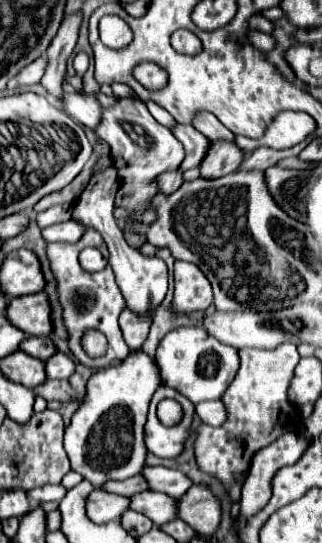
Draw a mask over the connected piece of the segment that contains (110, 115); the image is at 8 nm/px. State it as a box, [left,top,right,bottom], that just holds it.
[95,99,185,225]

